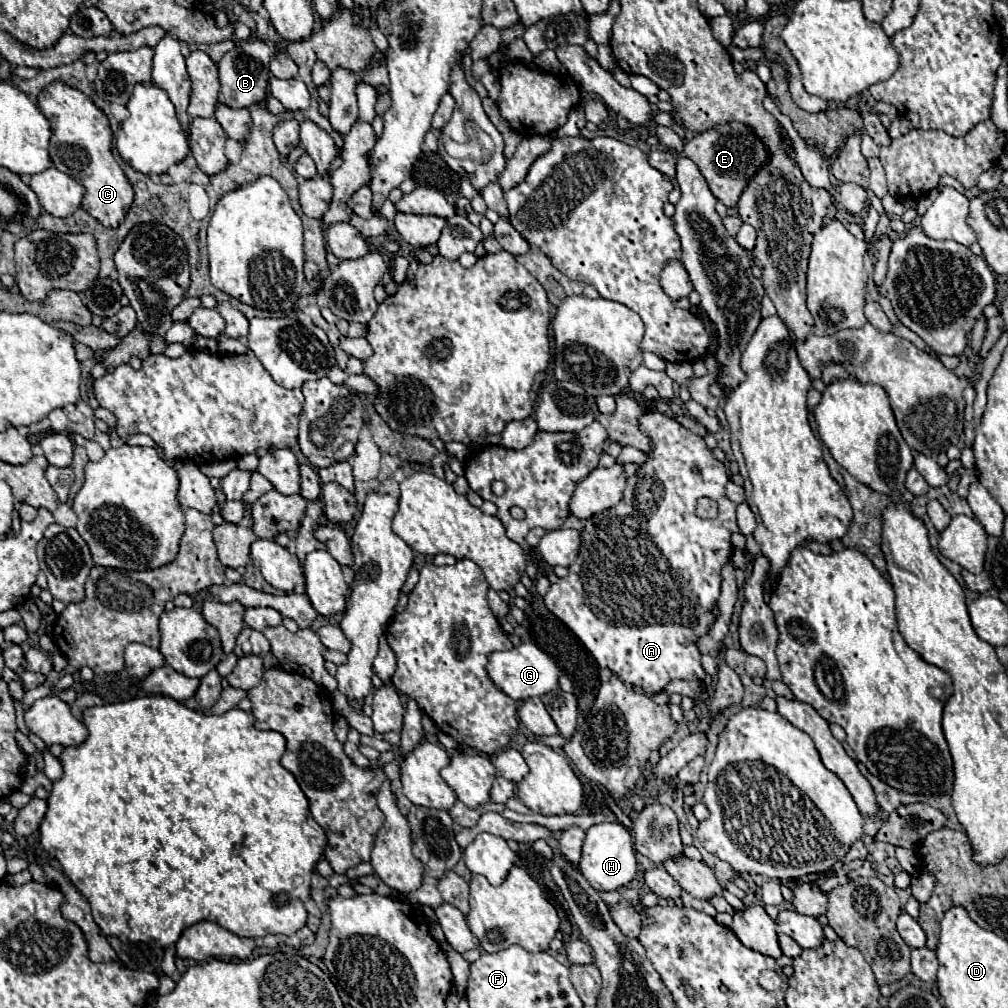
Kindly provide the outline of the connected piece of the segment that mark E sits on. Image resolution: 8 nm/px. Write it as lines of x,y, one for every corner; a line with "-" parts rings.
734,121
718,125
704,133
696,133
690,141
686,141
682,155
692,159
698,165
698,169
704,175
704,179
708,181
708,187
714,193
714,197
732,209
738,207
738,199
740,199
742,191
746,189
748,181
764,167
764,163
770,157
768,147
754,133
754,129
744,123
734,123

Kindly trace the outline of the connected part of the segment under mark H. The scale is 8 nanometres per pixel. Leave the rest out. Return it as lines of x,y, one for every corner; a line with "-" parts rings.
618,821
592,825
586,831
582,859
580,859
580,873
596,891
616,891
628,885
638,873
638,863
636,863
636,853
634,853
630,831

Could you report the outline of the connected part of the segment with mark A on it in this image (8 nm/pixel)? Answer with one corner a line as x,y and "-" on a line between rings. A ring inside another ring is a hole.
646,411
640,417
640,429
652,439
654,447
650,449
652,459
648,463
644,463
640,467
640,471
636,473
636,477
630,477
624,489
624,497
622,501
612,507
606,509
594,517
590,517
586,521
586,527
582,531
582,547
580,547
580,557
576,559
576,563
570,567
570,573
566,579
560,579
558,583
554,583
550,587
550,591
544,595
544,603
546,607
560,619
564,621
572,633
586,645
586,649
594,655
594,659
598,661
600,667
610,669
618,679
622,679
624,683
630,683
634,687
640,687
646,695
654,695
664,691
664,687
674,681
674,679
686,679
686,681
702,681
706,671
700,665
700,651
696,641
710,629
710,625
716,621
716,605
718,605
718,597
720,597
720,571
722,567
728,563
730,555
732,555
732,533
738,531
736,525
736,505
726,497
726,483
728,483
728,475
726,475
726,467
712,457
712,451
706,447
702,437
696,437
694,433
688,433
688,429
684,429
682,425
676,425
676,421
672,421
670,417
664,417
656,411
-
700,497
710,497
718,503
718,515
716,519
700,519
696,515
696,501

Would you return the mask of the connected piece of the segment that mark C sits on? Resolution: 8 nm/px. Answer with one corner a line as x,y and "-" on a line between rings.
64,83
48,85
46,95
50,101
46,117
52,125
50,157
54,167
84,185
86,195
82,209
88,215
98,219
104,227
118,227
134,201
134,189
112,155
112,129
106,113
100,111
88,95

